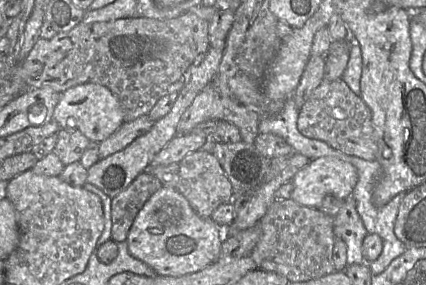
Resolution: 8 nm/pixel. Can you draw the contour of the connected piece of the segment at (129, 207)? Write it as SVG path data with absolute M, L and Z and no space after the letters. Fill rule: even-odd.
M144 171L124 191L111 198L111 239L114 242L127 240L129 230L138 212L148 199L162 187L161 182L150 171Z

